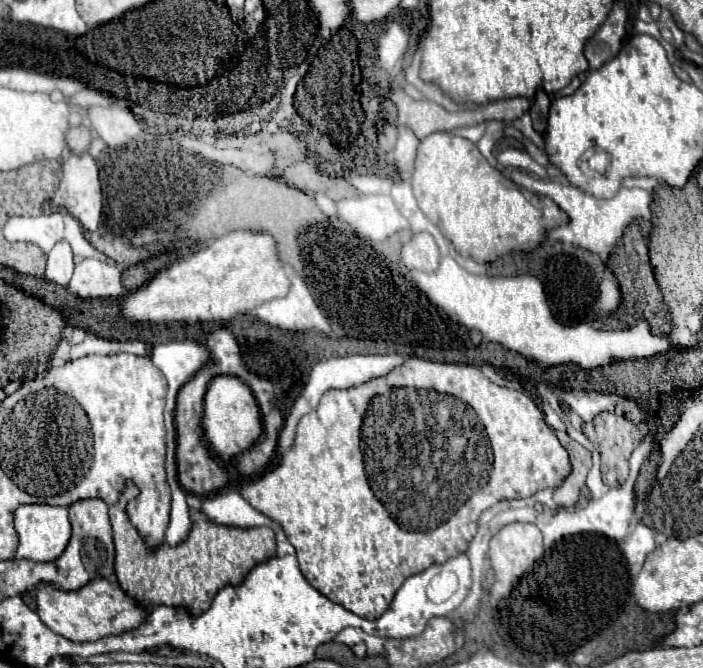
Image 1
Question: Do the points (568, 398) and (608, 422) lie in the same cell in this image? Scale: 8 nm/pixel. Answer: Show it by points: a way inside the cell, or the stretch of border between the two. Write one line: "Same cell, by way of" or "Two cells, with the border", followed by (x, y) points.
Two cells, with the border (584, 422), (592, 421), (592, 419), (594, 419), (596, 415), (599, 415), (603, 412), (615, 412)

